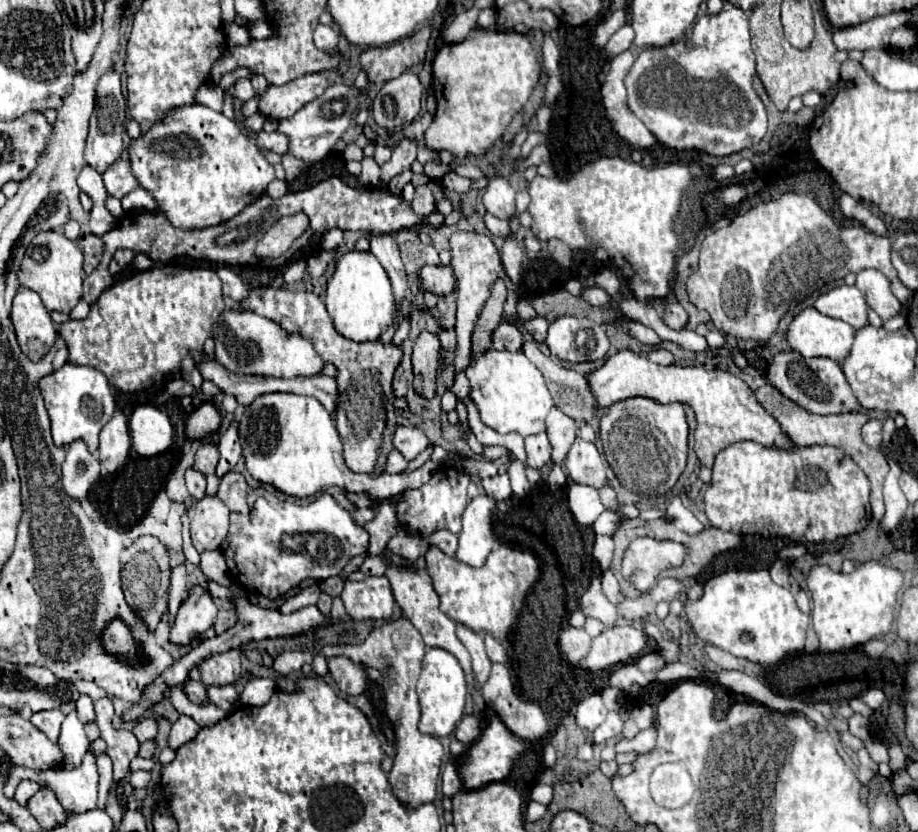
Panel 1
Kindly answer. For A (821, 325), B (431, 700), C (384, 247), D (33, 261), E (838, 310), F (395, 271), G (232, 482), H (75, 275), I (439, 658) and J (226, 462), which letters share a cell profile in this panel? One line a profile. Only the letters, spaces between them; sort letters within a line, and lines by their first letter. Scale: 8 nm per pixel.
A
B I
C F
D H
E
G
J

